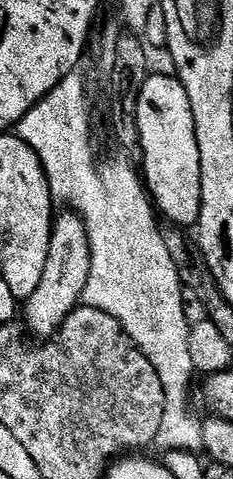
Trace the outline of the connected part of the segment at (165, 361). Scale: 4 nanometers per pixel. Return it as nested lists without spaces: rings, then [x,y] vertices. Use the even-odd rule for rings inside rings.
[[[81,73],[69,74],[64,81],[56,84],[48,96],[40,99],[16,127],[17,137],[23,138],[40,156],[40,164],[46,169],[46,179],[50,185],[50,196],[55,203],[67,202],[69,209],[79,214],[84,220],[90,237],[90,275],[84,295],[85,305],[100,308],[108,312],[124,328],[124,332],[148,356],[152,368],[160,376],[166,393],[166,412],[171,423],[182,422],[182,426],[167,424],[160,428],[154,446],[159,451],[167,450],[202,450],[204,432],[203,419],[194,418],[190,407],[190,381],[196,378],[192,356],[188,349],[190,327],[207,321],[206,306],[196,297],[193,290],[184,289],[176,264],[168,256],[168,248],[162,239],[162,230],[158,226],[152,199],[144,185],[143,179],[130,170],[118,170],[114,178],[105,178],[98,167],[98,158],[94,155],[94,126],[90,123],[90,90],[81,78]]]

